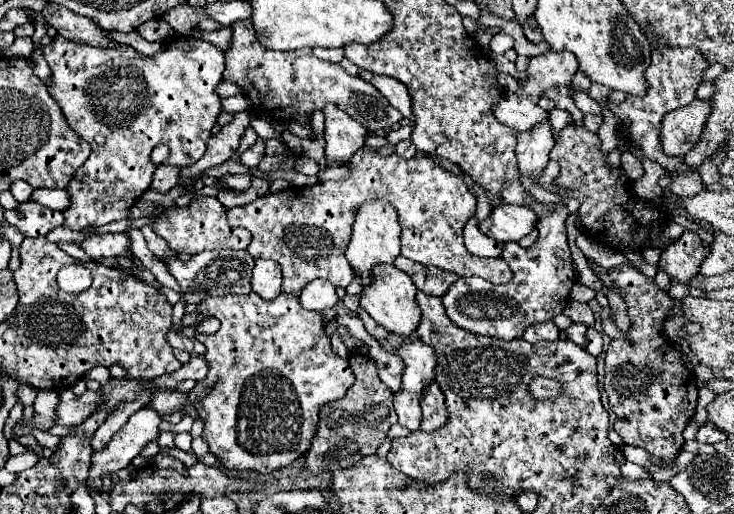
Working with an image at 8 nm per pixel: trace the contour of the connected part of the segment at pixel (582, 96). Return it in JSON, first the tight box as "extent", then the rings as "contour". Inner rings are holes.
{"extent":[572,90,600,114],"contour":[[[572,90],[572,100],[582,114],[600,114],[600,104],[596,100],[592,100],[586,92]]]}

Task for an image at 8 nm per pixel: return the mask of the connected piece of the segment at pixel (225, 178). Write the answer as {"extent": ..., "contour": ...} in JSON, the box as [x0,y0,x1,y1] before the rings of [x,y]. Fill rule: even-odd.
{"extent":[219,173,251,191],"contour":[[[249,173],[244,174],[225,174],[219,178],[220,182],[226,184],[229,188],[237,191],[244,191],[250,187],[251,176]]]}

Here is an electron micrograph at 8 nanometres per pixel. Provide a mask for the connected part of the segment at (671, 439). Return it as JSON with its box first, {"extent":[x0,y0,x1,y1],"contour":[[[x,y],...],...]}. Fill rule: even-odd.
{"extent":[604,266,698,468],"contour":[[[620,266],[610,270],[610,276],[624,290],[624,302],[632,320],[632,328],[624,334],[624,340],[612,340],[606,350],[604,390],[616,414],[614,430],[622,436],[624,444],[654,454],[650,456],[652,464],[670,468],[682,450],[682,430],[692,420],[698,400],[696,378],[684,366],[684,356],[676,350],[674,342],[662,338],[662,324],[674,302],[654,280],[636,268]]]}

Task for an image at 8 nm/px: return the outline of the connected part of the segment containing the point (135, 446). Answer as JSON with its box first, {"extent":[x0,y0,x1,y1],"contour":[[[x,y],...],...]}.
{"extent":[86,408,162,492],"contour":[[[146,408],[146,410],[138,410],[136,414],[130,416],[130,422],[126,422],[126,426],[122,426],[122,430],[118,430],[118,434],[114,434],[114,438],[110,438],[110,442],[100,450],[100,452],[92,452],[92,466],[86,478],[86,486],[88,490],[96,490],[96,492],[104,492],[102,488],[102,476],[112,476],[114,472],[126,468],[134,456],[140,454],[140,450],[150,442],[158,438],[158,426],[160,426],[162,418],[158,416],[156,410]]]}

